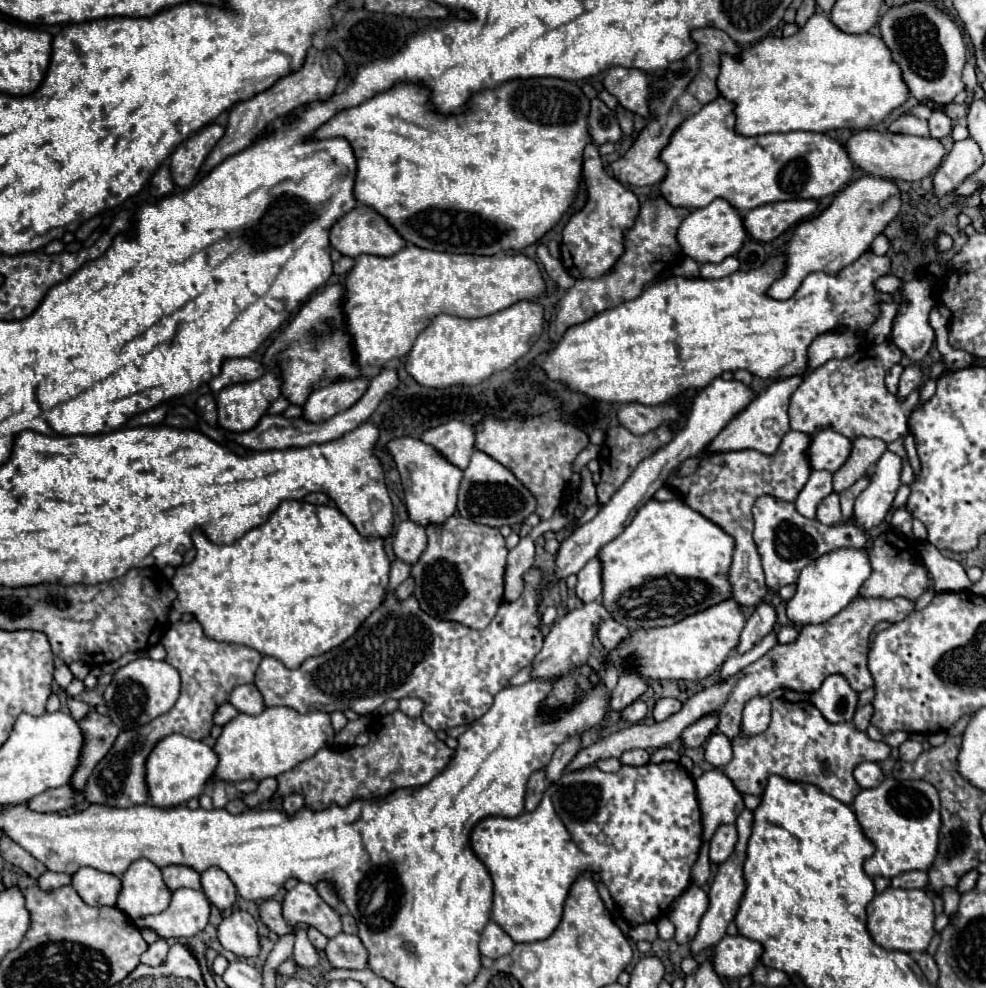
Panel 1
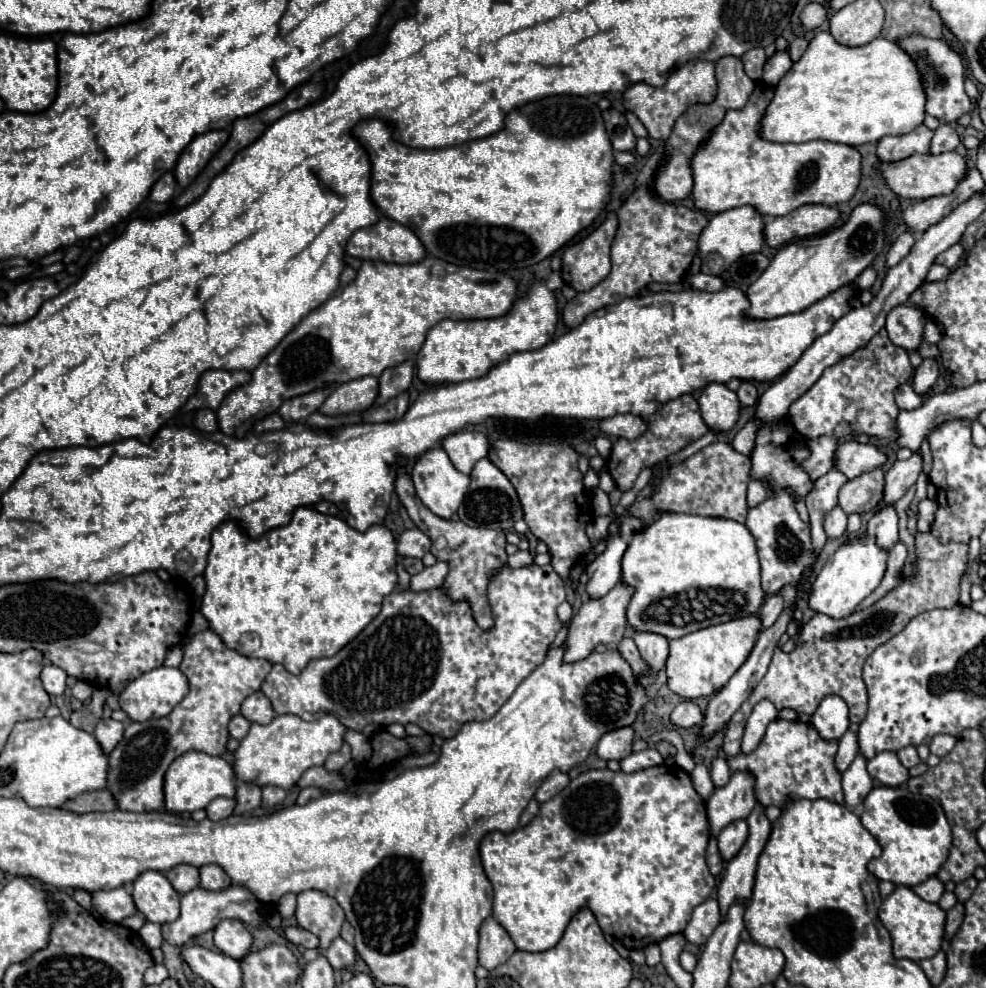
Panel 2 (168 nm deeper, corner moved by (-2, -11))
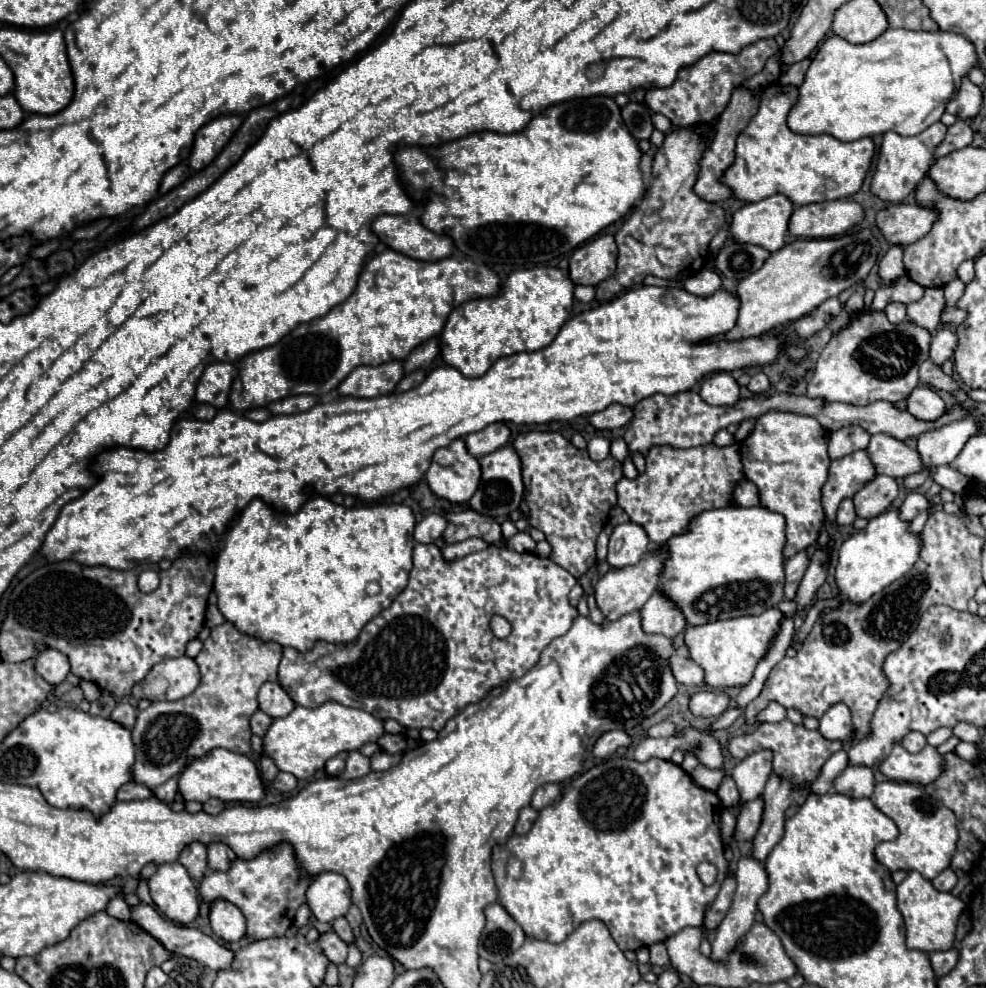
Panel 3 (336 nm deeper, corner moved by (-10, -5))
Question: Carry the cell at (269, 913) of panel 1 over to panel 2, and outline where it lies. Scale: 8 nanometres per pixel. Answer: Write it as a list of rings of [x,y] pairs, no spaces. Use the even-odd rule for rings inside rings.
[[[287,927],[285,939],[293,945],[303,945],[305,949],[319,949],[319,939],[311,931],[305,931],[299,927]]]

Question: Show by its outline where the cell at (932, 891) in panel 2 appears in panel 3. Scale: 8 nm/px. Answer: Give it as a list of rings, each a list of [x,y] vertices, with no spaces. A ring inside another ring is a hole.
[[[945,869],[945,871],[941,871],[933,881],[933,887],[937,889],[937,891],[951,891],[953,887],[955,887],[955,883],[957,883],[957,877],[955,877],[955,873],[951,871],[951,869]]]

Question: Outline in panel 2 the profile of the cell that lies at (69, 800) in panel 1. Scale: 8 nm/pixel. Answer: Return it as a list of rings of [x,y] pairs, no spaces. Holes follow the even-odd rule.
[[[91,791],[81,793],[79,797],[67,801],[63,809],[73,813],[91,813],[91,811],[111,811],[117,807],[117,801],[111,797],[109,791]]]

